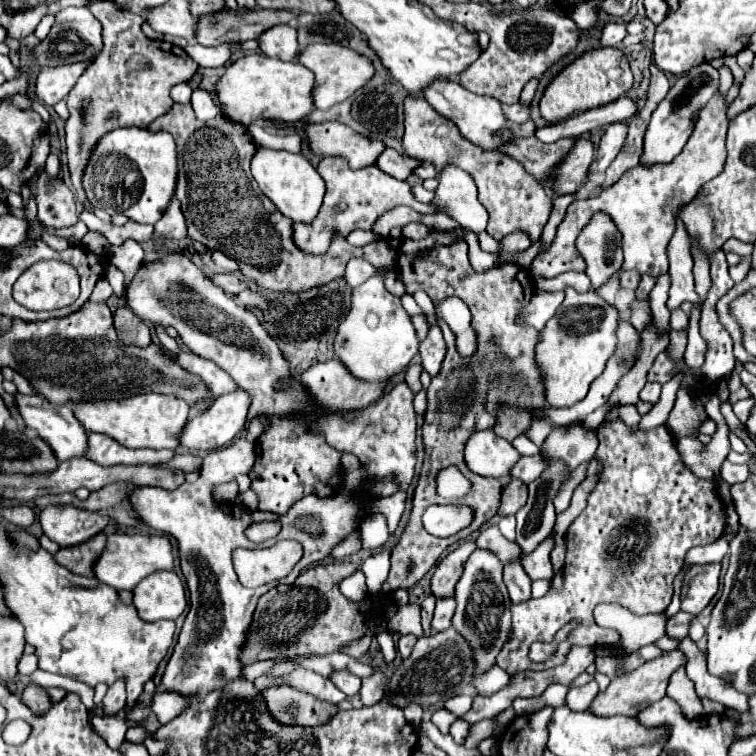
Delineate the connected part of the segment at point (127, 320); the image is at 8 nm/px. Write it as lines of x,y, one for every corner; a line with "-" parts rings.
122,305
116,315
114,315
114,327
118,331
118,337
122,343
126,345
134,345
134,347
148,347
152,343
152,337
150,337
150,329
148,325
136,317
132,313
130,307

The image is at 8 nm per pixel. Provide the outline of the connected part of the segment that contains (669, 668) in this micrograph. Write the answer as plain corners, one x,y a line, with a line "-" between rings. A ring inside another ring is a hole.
674,649
674,651
668,651
668,653
662,653
660,657
644,663
642,667
638,667
636,671
632,673
626,673
626,675
618,675
616,679
612,679
612,683
608,685
606,691
598,693
596,699
592,701
590,705
590,711
594,711
596,715
602,715
602,717
610,717
610,715
628,715
628,717
636,717
640,709
660,701
664,695
666,695
666,685
668,685
668,679
670,675
678,669
678,667
684,667
686,665
686,655
680,651
680,649

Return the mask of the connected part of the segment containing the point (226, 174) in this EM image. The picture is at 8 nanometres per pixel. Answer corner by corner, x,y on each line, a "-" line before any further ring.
174,105
166,115
158,117
156,121
150,123
150,131
168,131
172,133
176,145
178,145
178,187
176,187
176,197
182,203
182,211
186,217
188,225
188,235
194,241
204,243
208,249
220,249
232,259
240,261
240,271
244,277
256,281
262,289
274,291
274,293
302,293
320,285
326,285
334,279
340,279
346,271
346,263
352,257
364,257
370,261
374,267
382,269
396,269
396,253
386,247
384,241
364,245
364,247
352,247
346,239
334,239
330,245
330,251
324,255
304,255
294,241
292,241
292,221
280,211
276,211
274,203
266,199
266,195
260,191
258,183
254,181
250,173
250,161
252,155
256,153
256,145
252,143
254,139
248,133
248,127
230,121
224,115
218,115
206,123
198,121
192,105

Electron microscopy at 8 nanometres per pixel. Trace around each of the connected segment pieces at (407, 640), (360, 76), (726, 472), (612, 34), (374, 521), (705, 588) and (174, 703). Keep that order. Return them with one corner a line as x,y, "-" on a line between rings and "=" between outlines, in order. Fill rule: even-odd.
402,635
400,641
398,641
398,655
402,659
406,659
410,653
412,653
412,647
416,643
416,637
414,635
=
316,43
300,51
302,65
306,65
316,75
316,87
314,87
314,103
316,109
330,109
336,103
346,101
350,95
354,95
358,89
362,89
372,77
374,77
374,65
368,57
348,49
340,47
338,43
=
724,461
722,467
720,467
720,477
726,481
726,483
740,483
744,479
748,479
748,467
746,465
734,465
730,461
=
606,23
602,27
602,47
614,47
620,45
622,39
626,37
626,25
624,23
=
370,515
360,523
360,533
362,533
362,547
364,549
378,549
386,545
388,541
388,527
386,519
382,515
=
720,563
708,565
692,565
684,579
684,595
682,611
698,615
716,595
720,587
=
158,689
152,697
152,711
160,723
168,723
176,715
180,715
180,711
184,709
184,703
186,703
186,699
182,699
180,695

